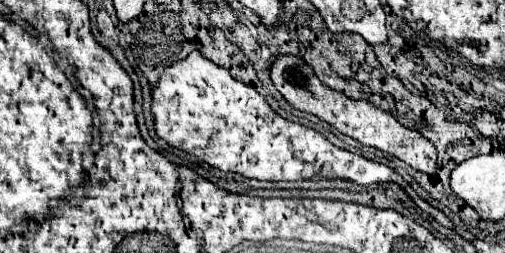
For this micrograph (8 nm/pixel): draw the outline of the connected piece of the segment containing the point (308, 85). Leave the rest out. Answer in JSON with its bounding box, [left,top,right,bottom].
[271,55,437,175]

